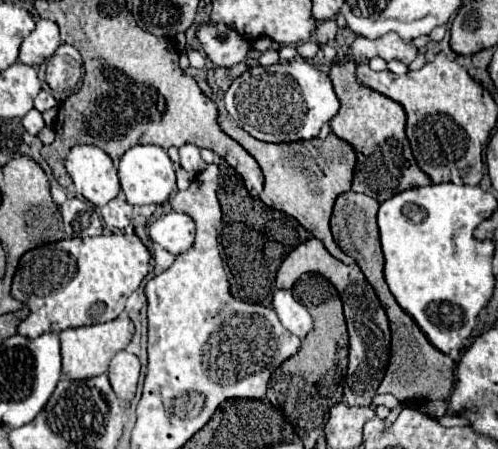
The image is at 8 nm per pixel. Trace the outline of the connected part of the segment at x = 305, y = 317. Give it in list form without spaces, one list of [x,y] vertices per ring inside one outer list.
[[[275,291],[273,309],[279,315],[285,329],[297,337],[305,337],[313,329],[313,319],[309,311],[291,295],[291,291]]]

